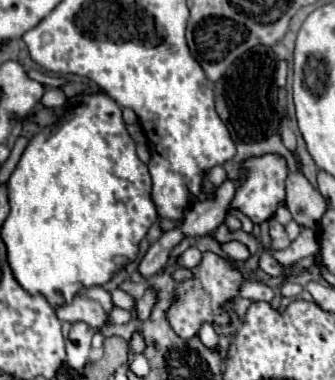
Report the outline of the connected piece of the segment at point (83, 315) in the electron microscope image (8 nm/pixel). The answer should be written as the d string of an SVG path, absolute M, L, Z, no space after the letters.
M92 287L80 289L80 293L76 293L76 297L68 305L56 307L56 315L60 321L86 321L90 327L98 329L108 323L110 309L110 293L102 287Z

